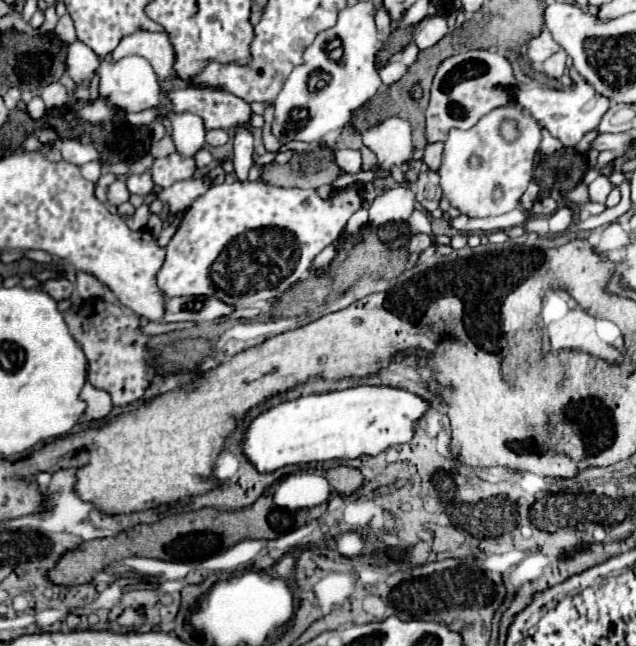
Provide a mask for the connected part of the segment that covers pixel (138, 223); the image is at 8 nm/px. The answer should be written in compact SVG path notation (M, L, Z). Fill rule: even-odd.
M141 205L131 217L127 217L127 225L131 227L131 229L143 229L145 225L147 225L147 219L149 219L149 215L151 215L151 211L149 211L149 205Z

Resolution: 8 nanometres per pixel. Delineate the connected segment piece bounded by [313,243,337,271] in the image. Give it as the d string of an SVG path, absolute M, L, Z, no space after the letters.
M331 243L329 247L325 247L325 249L315 257L313 269L315 269L315 271L317 271L317 269L325 269L325 267L331 263L331 259L335 257L335 253L337 253L337 243Z

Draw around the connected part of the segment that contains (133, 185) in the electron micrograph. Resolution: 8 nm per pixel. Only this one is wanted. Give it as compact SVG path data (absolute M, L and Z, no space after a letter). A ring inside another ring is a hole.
M147 171L147 173L141 173L141 175L129 175L129 179L127 179L127 189L129 189L131 193L141 195L141 197L149 195L149 193L153 191L153 185L155 185L155 183L153 183L149 171Z

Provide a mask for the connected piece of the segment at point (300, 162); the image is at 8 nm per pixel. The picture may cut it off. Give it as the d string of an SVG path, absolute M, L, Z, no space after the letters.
M315 147L311 151L295 153L289 163L269 163L261 169L261 179L275 187L299 187L299 189L319 189L321 185L331 185L339 175L341 167L335 163L333 149Z

